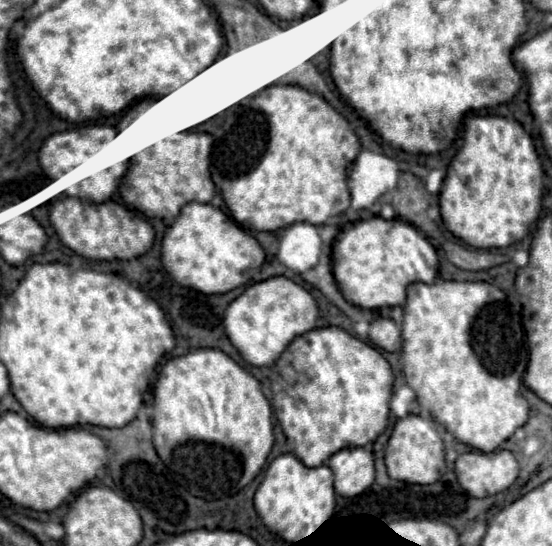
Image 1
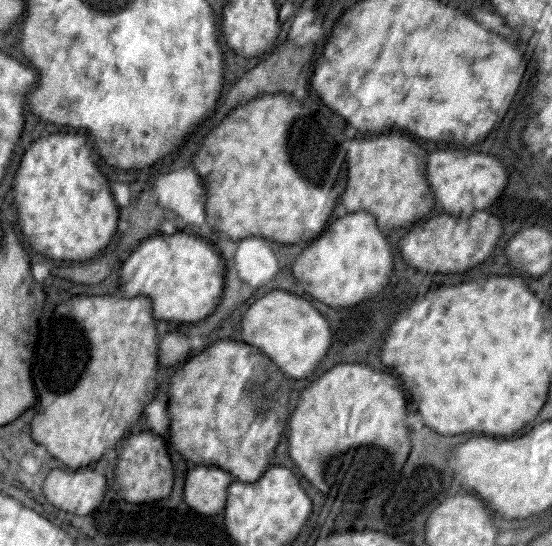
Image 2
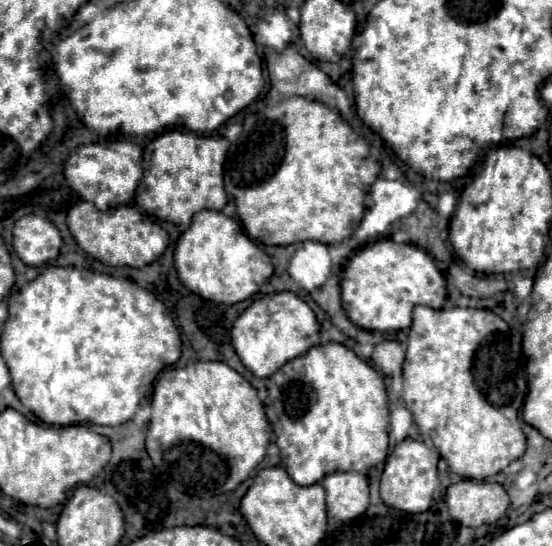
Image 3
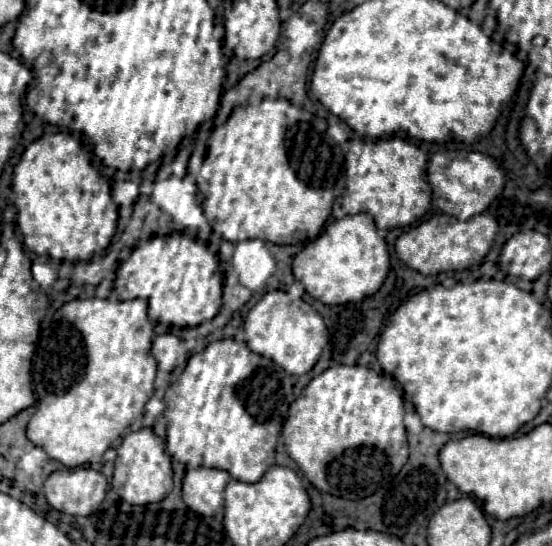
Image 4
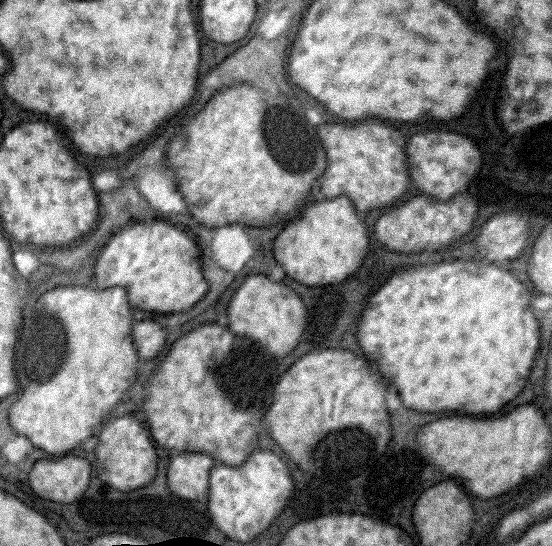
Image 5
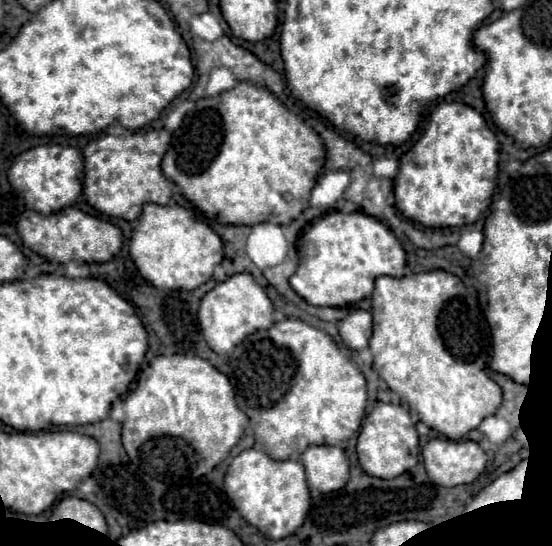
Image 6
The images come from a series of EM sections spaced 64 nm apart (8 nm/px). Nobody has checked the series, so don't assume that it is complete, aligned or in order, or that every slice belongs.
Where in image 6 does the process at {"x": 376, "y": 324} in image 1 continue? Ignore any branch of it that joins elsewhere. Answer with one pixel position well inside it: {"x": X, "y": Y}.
{"x": 356, "y": 330}

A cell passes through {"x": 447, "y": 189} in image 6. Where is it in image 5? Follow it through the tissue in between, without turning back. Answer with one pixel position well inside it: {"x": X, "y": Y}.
{"x": 45, "y": 198}

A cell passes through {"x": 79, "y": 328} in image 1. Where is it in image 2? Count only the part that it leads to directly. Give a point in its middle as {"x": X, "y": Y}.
{"x": 477, "y": 356}

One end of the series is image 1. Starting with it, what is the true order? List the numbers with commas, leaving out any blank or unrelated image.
1, 2, 3, 4, 5, 6

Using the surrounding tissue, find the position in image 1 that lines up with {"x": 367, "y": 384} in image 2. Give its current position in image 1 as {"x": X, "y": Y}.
{"x": 191, "y": 372}

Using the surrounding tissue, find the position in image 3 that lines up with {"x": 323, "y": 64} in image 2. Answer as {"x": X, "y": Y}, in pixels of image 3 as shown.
{"x": 253, "y": 63}

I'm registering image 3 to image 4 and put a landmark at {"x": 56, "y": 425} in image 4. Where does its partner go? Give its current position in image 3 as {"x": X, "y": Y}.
{"x": 499, "y": 438}

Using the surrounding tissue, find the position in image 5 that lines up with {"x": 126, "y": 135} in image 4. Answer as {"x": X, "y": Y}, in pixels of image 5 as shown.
{"x": 105, "y": 121}

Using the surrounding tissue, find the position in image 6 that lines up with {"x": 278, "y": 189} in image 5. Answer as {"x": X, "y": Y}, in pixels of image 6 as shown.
{"x": 213, "y": 190}

